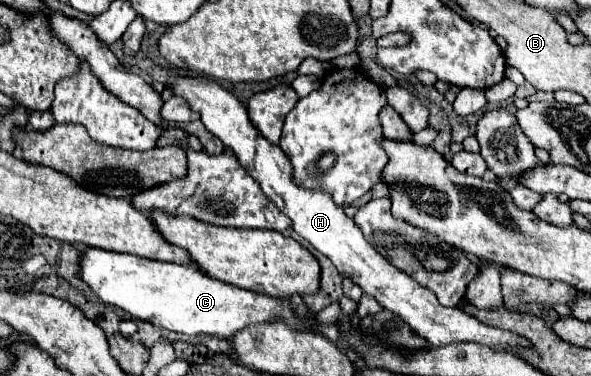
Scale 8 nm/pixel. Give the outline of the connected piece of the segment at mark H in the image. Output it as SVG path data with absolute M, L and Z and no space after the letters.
M203 76L171 78L171 84L167 84L167 88L173 92L173 96L183 96L189 102L189 108L201 114L201 122L205 124L207 132L217 136L229 150L233 150L237 160L241 160L241 166L261 184L265 196L271 202L275 202L275 206L285 216L291 218L293 230L301 238L305 238L315 250L325 254L343 278L353 280L365 294L373 296L383 308L401 316L417 334L425 336L425 340L431 346L451 342L481 342L493 350L503 350L511 354L515 354L515 348L529 348L529 344L525 344L525 340L521 340L519 336L513 336L513 332L483 324L471 314L463 312L461 308L441 306L433 292L421 288L411 276L407 276L399 268L393 268L393 264L389 264L363 238L363 232L353 222L353 218L349 218L327 192L303 188L293 180L293 166L287 154L277 144L271 144L261 136L261 132L251 124L245 104L241 104L233 92L225 90L215 80Z

